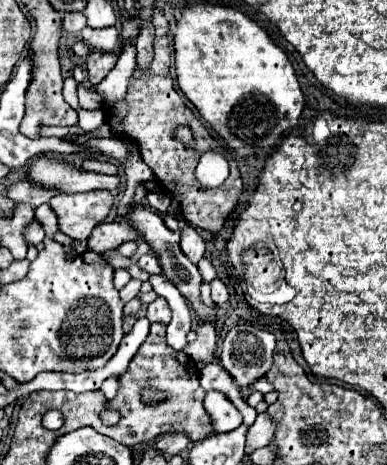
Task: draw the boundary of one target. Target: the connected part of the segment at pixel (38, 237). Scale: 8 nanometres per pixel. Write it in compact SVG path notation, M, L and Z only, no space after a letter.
M35 220L35 224L33 226L29 226L29 232L25 232L25 238L27 238L27 242L29 244L41 244L43 242L43 236L45 236L45 232L43 232L43 226Z

